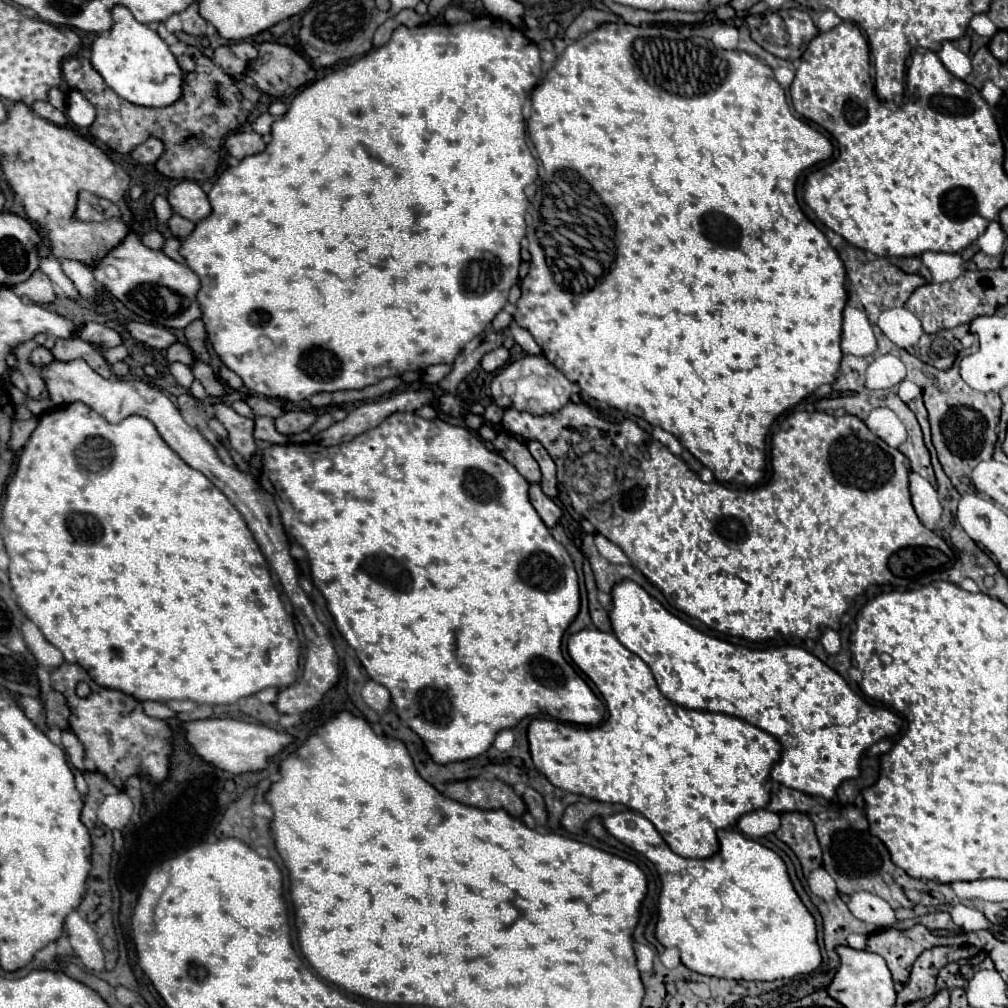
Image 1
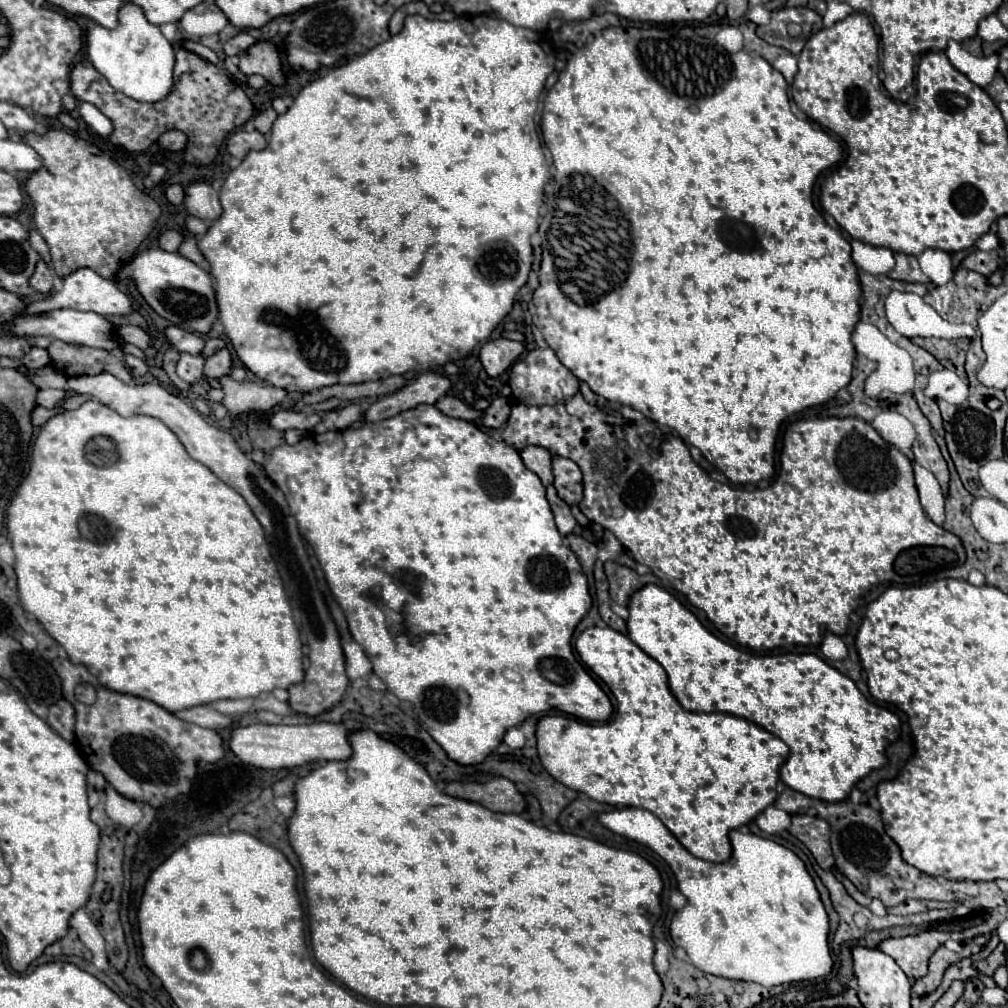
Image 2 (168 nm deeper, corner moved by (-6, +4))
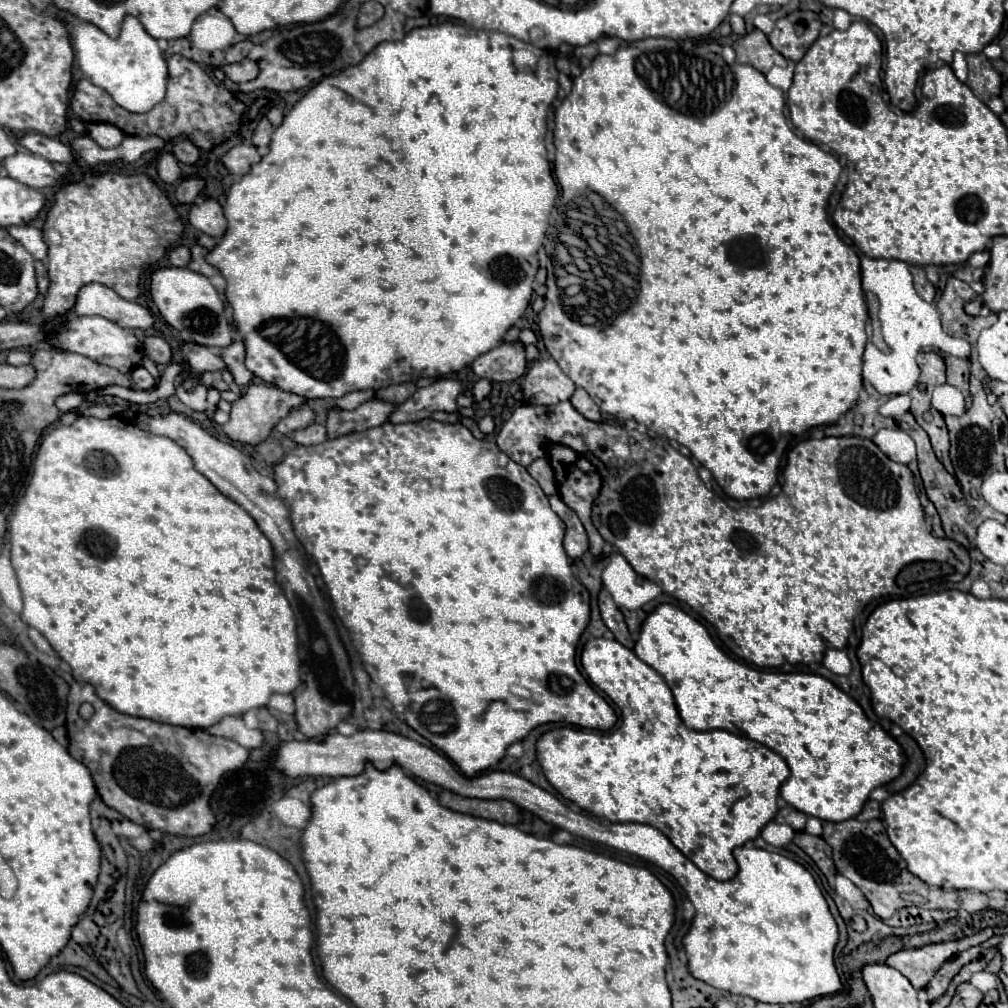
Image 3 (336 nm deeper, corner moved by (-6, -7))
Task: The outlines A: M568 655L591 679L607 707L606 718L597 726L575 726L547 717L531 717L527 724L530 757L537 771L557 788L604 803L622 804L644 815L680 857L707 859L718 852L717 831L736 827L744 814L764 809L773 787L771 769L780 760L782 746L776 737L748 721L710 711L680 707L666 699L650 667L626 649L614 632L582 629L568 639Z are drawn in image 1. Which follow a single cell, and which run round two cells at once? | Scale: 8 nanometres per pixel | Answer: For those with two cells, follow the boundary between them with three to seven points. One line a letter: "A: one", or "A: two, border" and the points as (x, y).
A: one

